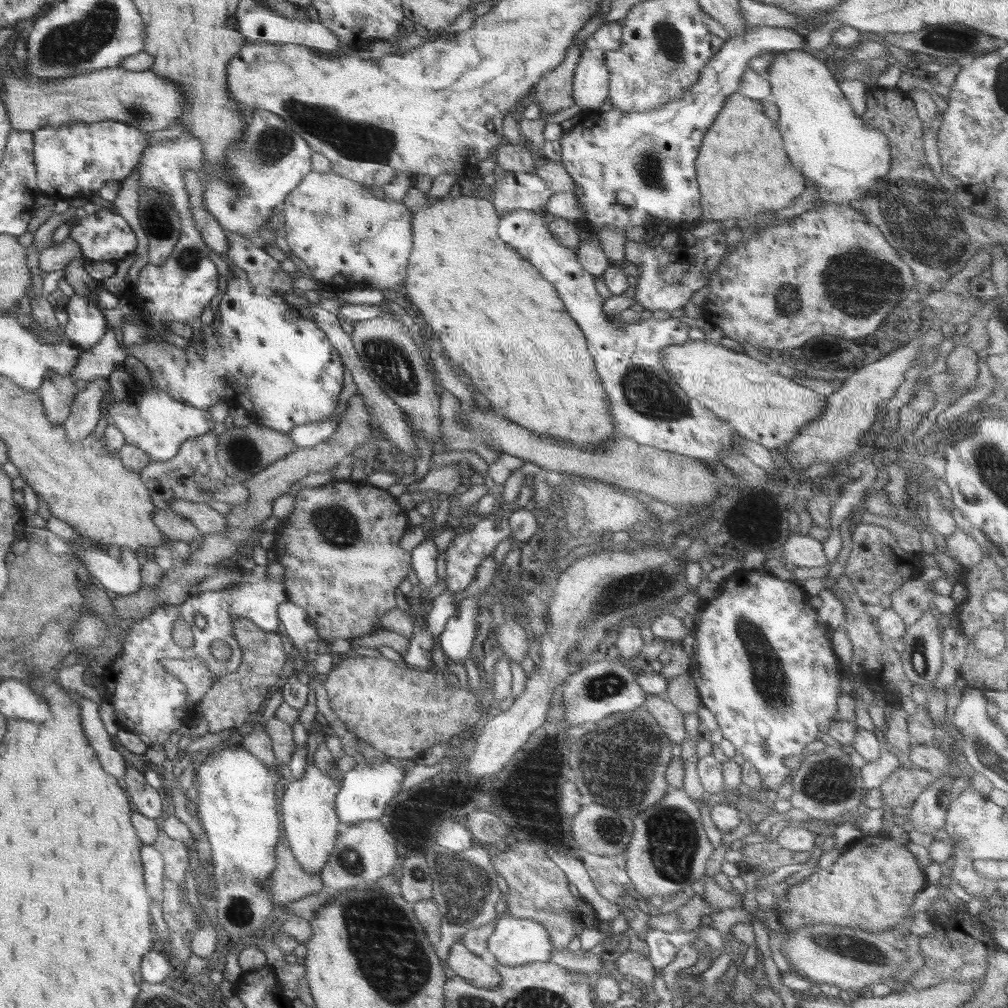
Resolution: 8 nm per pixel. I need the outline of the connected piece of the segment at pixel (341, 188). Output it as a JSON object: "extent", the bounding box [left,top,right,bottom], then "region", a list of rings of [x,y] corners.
{"extent":[281,169,413,293],"region":[[[330,169],[328,172],[310,171],[288,194],[281,207],[290,250],[310,269],[312,278],[327,281],[333,293],[357,287],[384,290],[404,286],[413,245],[412,211],[404,203],[378,198],[369,188]]]}

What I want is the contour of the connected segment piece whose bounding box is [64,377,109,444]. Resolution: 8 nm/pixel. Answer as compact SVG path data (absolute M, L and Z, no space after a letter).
M97 377L88 381L88 386L76 394L70 407L70 415L65 420L66 438L72 442L80 442L92 435L96 423L100 420L100 406L108 388L108 377Z

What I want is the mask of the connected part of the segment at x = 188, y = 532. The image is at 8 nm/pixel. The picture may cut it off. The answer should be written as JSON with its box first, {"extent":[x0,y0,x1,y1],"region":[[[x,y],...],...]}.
{"extent":[152,508,203,545],"region":[[[155,508],[152,512],[152,520],[157,524],[163,535],[170,540],[181,541],[188,545],[194,542],[202,544],[203,533],[194,524],[191,524],[186,517],[172,509]]]}

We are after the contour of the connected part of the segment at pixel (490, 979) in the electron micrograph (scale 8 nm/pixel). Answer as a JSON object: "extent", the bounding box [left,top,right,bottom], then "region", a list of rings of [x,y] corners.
{"extent":[446,943,503,989],"region":[[[455,943],[452,946],[451,952],[446,958],[446,963],[456,973],[456,976],[468,981],[473,986],[484,989],[496,989],[503,984],[502,976],[497,974],[497,971],[492,966],[492,962],[485,956],[474,955],[467,947],[461,946],[459,943]]]}

